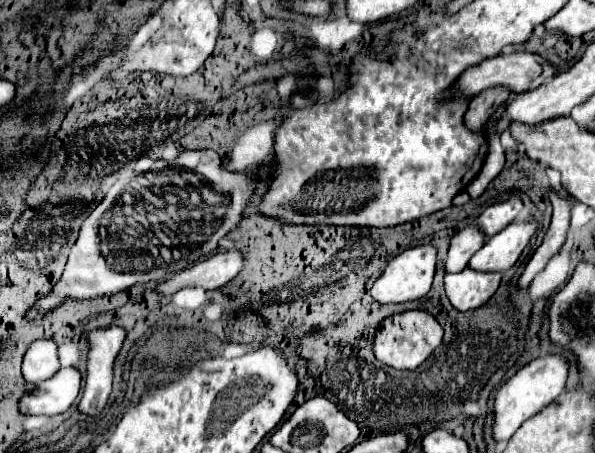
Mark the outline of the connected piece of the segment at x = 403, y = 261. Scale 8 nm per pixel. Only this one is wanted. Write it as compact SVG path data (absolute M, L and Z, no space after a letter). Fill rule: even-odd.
M416 246L404 250L400 256L396 256L386 270L380 274L380 278L372 286L372 298L380 304L390 304L390 302L408 302L408 300L418 300L428 294L434 278L434 268L436 268L436 248L434 246Z

